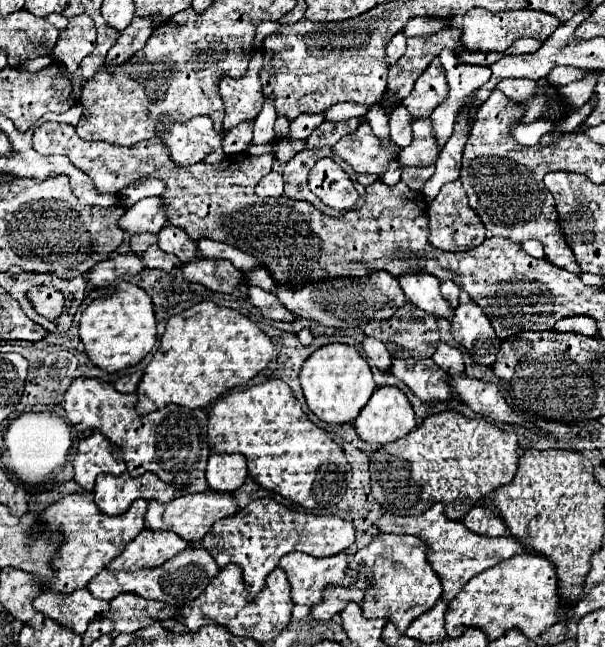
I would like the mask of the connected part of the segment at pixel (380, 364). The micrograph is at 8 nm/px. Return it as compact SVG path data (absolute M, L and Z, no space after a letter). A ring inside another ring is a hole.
M364 337L362 341L362 351L370 359L370 363L382 371L390 369L390 353L382 341L376 341L374 337Z

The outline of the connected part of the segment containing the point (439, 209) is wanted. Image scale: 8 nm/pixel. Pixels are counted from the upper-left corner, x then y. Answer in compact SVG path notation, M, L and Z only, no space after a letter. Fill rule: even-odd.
M452 181L446 183L436 199L428 203L428 217L430 217L430 227L428 227L428 241L442 251L468 251L476 245L480 245L486 237L486 229L480 221L480 217L470 209L466 191L462 187L462 181Z

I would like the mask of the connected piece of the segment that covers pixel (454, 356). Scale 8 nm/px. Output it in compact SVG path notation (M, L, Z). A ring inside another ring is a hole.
M436 349L436 353L432 355L432 359L448 375L460 375L464 371L462 353L458 349Z

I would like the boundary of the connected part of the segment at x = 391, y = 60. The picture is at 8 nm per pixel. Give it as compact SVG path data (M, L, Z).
M400 31L400 33L396 33L392 37L392 41L386 47L386 63L388 65L394 65L402 57L404 49L406 49L406 35Z

